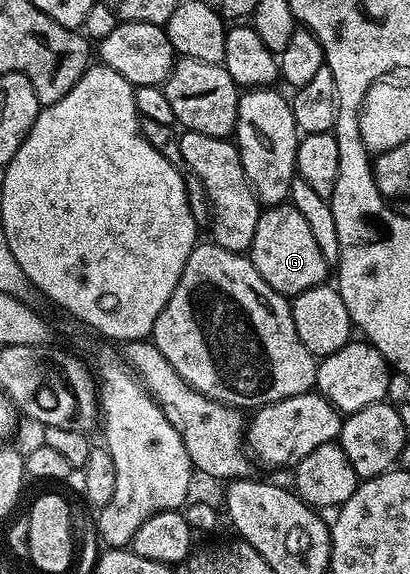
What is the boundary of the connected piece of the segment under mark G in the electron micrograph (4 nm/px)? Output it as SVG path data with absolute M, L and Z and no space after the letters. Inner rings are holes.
M292 204L277 206L274 210L266 209L257 222L251 259L255 269L271 284L271 288L281 291L286 296L296 296L312 286L320 286L326 281L330 263L322 253L311 224Z

